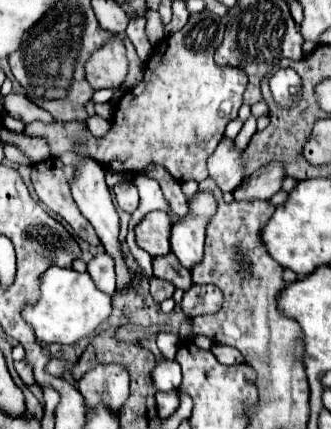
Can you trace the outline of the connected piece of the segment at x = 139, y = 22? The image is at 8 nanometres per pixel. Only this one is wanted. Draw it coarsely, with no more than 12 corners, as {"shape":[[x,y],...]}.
{"shape":[[145,17],[129,21],[127,37],[147,63],[153,47],[145,37]]}

